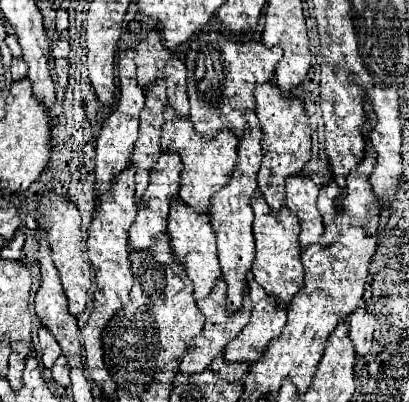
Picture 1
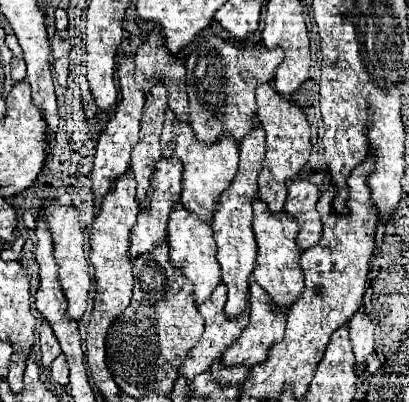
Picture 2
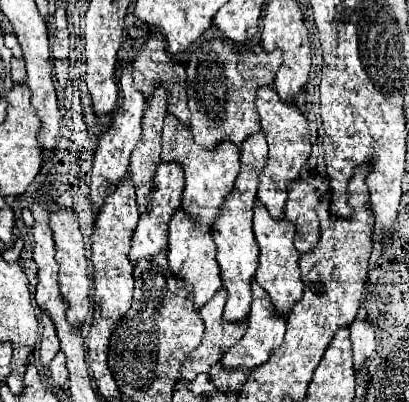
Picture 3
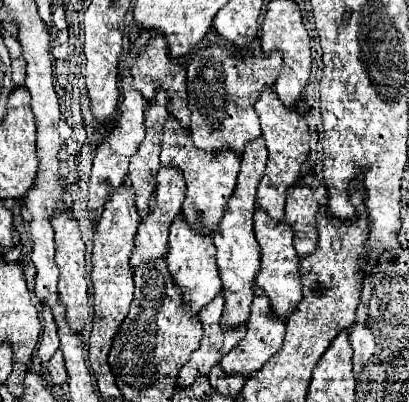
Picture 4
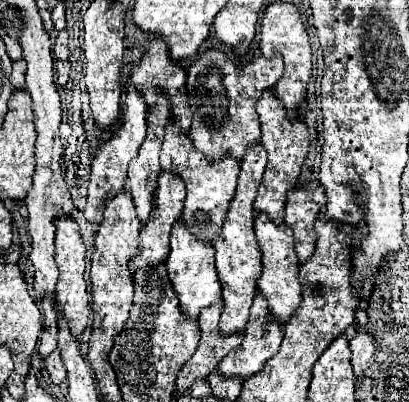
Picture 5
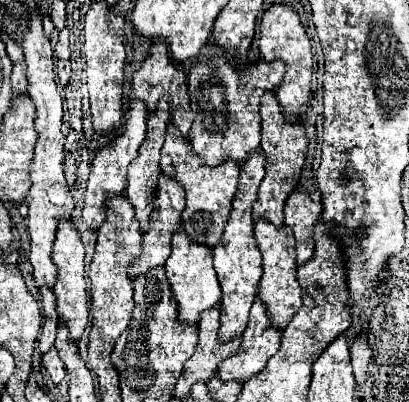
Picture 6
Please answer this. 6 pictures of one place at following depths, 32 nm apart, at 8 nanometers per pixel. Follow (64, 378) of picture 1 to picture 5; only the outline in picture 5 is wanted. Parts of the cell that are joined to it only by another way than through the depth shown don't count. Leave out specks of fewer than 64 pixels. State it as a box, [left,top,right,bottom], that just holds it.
[44,350,66,384]

